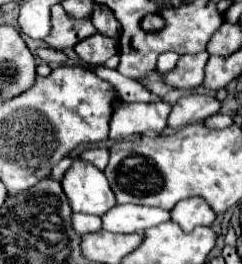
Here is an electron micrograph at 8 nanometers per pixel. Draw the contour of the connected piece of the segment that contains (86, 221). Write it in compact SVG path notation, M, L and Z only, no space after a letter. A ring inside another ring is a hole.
M75 213L73 215L73 225L75 225L75 231L79 233L91 233L91 231L99 231L101 229L101 219L95 217L95 215L79 215Z

